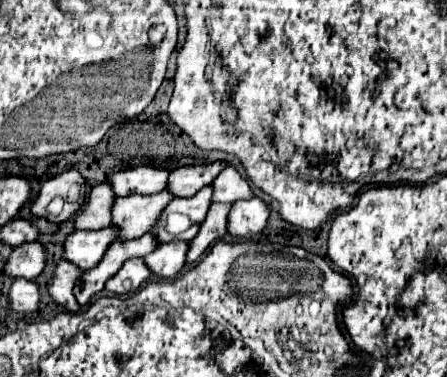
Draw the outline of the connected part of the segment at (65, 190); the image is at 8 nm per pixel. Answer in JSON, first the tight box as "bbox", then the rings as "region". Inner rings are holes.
{"bbox":[31,170,87,222],"region":[[[67,170],[43,184],[31,206],[31,212],[33,216],[47,216],[53,222],[69,220],[83,208],[85,188],[87,180],[77,170]],[[53,200],[59,200],[55,210],[49,208]]]}

